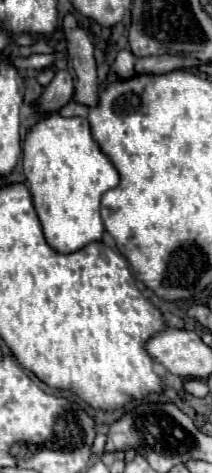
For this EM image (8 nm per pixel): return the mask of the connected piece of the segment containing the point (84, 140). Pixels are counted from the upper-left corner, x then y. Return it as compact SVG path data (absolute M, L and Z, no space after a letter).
M58 113L40 119L30 129L24 141L22 161L24 161L24 175L30 187L32 203L42 223L46 243L58 253L74 253L92 241L100 241L104 235L104 223L100 219L100 197L108 189L116 187L120 179L114 165L108 161L108 157L104 157L104 153L100 153L96 141L92 141L88 121L82 117L62 117Z

